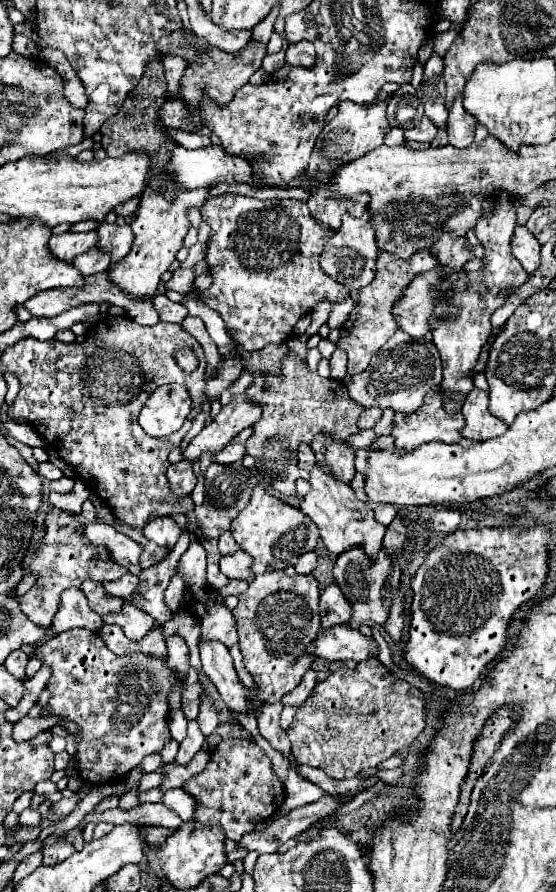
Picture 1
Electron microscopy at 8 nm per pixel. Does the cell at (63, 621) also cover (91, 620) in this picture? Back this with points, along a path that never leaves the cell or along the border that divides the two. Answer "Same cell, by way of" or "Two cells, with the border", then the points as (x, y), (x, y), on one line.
Same cell, by way of (77, 622)

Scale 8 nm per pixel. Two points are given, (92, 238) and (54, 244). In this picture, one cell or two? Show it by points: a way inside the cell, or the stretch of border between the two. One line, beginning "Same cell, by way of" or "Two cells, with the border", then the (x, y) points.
Same cell, by way of (67, 241)

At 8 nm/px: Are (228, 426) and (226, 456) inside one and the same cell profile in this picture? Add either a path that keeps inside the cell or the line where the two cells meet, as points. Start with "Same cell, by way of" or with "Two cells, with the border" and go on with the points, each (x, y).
Two cells, with the border (213, 456), (223, 450), (237, 434), (240, 434), (247, 428), (251, 428)

